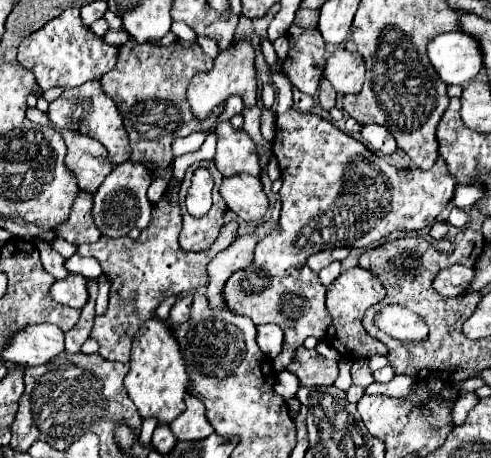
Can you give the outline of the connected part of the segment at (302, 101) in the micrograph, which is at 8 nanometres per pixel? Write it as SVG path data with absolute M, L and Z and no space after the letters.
M293 88L293 100L295 100L295 108L297 110L311 112L311 108L313 108L313 98L311 96L307 96L307 94L299 92L297 88Z

